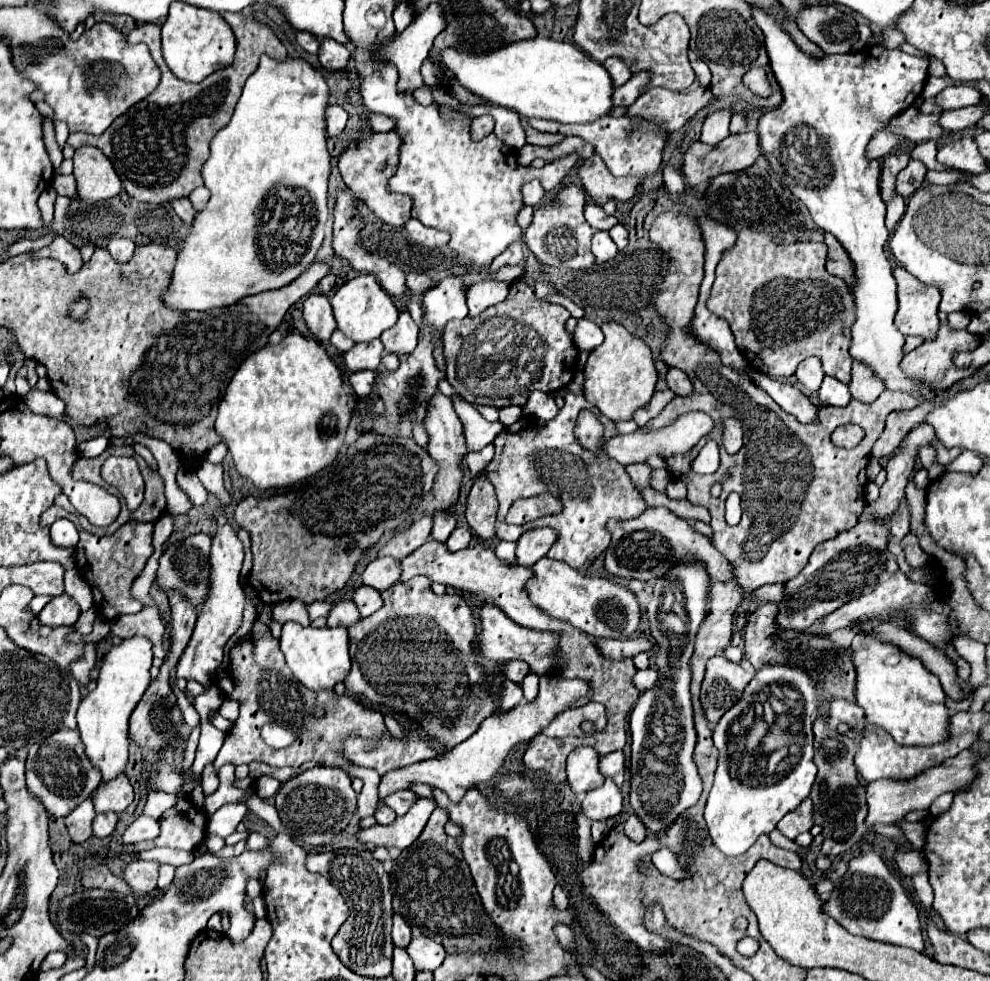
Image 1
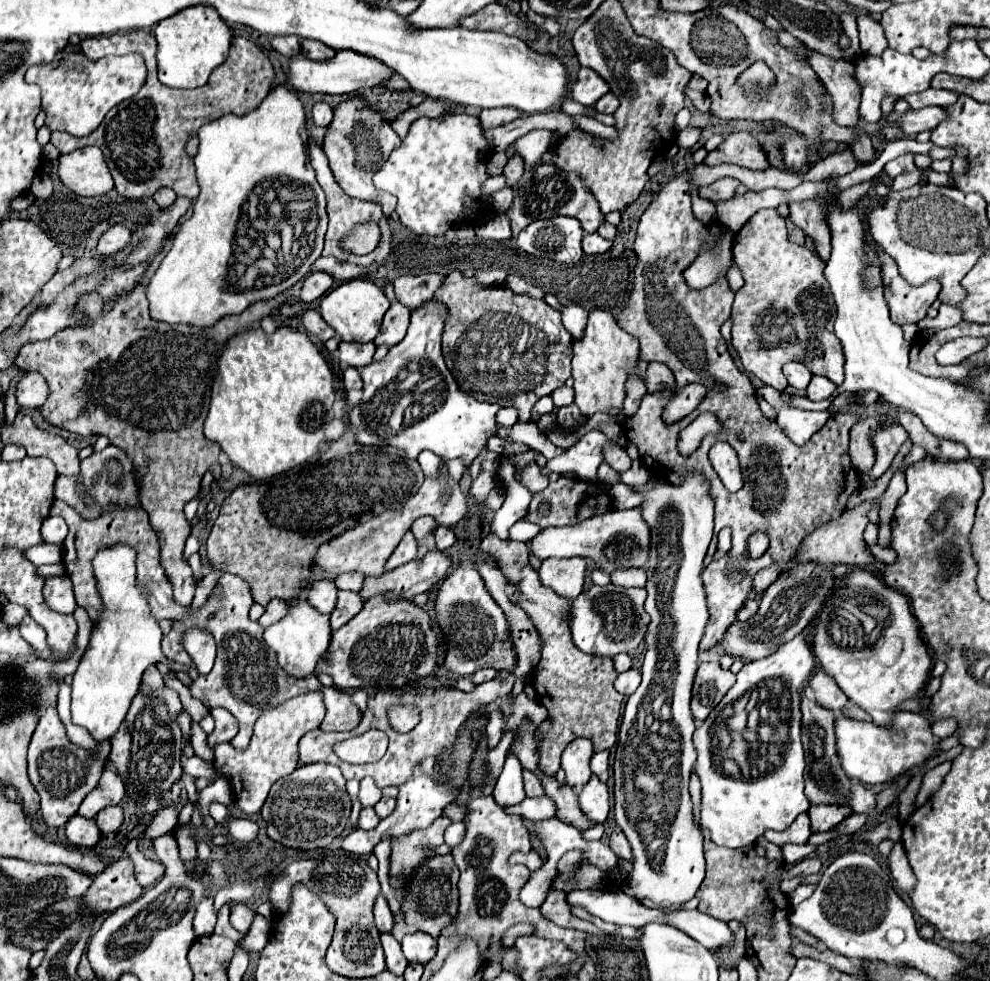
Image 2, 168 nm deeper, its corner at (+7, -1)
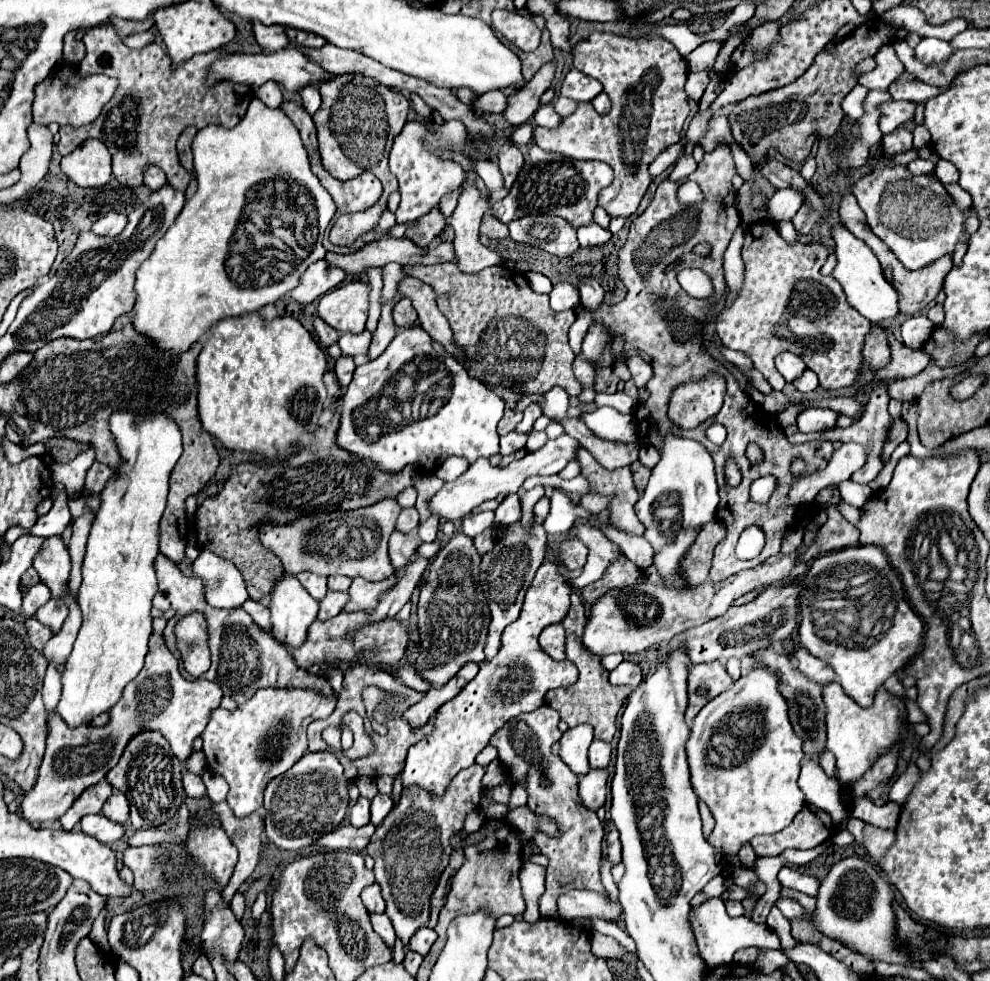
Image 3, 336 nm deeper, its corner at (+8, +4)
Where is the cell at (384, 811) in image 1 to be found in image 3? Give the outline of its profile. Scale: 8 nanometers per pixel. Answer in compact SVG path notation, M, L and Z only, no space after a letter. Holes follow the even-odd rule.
M360 796L358 802L350 808L348 822L352 826L366 826L370 822L370 800L366 800L366 798Z

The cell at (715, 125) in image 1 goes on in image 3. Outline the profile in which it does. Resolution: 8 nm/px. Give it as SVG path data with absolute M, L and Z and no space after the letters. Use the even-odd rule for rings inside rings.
M682 156L678 162L676 162L676 166L674 166L674 170L670 172L670 180L672 182L682 182L688 174L692 174L696 170L696 162L694 162L694 158L692 156Z

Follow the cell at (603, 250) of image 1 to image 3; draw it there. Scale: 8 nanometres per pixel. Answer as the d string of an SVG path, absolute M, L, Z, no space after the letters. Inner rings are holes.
M590 222L590 224L578 228L578 242L580 242L582 248L586 248L586 246L600 246L600 244L608 242L610 238L612 238L612 232L600 228L596 222Z

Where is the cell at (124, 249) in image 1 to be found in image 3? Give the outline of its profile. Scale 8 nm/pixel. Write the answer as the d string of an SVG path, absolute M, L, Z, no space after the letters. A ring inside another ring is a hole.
M108 212L92 224L92 232L98 236L118 236L126 226L126 214Z

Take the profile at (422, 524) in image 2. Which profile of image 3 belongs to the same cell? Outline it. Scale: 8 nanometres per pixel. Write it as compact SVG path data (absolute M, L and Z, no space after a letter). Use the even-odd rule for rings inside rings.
M404 508L396 520L396 530L410 534L418 526L418 510L416 508Z

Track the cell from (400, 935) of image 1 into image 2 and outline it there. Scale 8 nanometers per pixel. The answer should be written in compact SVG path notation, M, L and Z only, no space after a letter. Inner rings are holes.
M383 895L377 897L373 913L375 913L375 925L377 925L379 933L391 933L391 929L393 929L393 913L391 913L391 909L389 909Z

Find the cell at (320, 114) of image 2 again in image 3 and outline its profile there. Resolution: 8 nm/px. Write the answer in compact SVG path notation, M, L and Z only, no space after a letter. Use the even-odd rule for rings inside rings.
M304 86L298 94L302 96L302 104L304 104L304 108L310 114L314 114L320 108L320 92L318 92L318 86Z

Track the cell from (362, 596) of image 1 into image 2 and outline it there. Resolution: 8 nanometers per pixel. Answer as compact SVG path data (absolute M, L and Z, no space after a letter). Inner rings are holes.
M339 591L337 607L331 613L331 627L333 629L343 627L347 621L351 621L363 609L363 605L365 605L365 601L361 599L359 593L355 593L355 591Z

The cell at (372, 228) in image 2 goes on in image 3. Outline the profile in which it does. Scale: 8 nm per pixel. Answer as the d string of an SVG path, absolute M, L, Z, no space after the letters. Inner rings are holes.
M364 74L330 76L328 80L320 82L320 94L322 106L314 114L314 124L318 132L318 150L324 168L338 180L350 180L352 176L368 170L382 182L384 188L380 200L374 206L364 212L344 214L334 222L330 230L330 242L336 246L350 246L360 234L374 230L382 210L386 208L390 192L398 190L398 180L388 168L388 154L392 150L394 138L408 122L410 102L402 92L382 86L378 80L366 78Z

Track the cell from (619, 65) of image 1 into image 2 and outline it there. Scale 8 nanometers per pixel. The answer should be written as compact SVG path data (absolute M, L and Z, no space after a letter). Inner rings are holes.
M581 67L577 81L571 87L571 99L583 103L583 105L595 105L599 97L609 93L607 81L593 69Z

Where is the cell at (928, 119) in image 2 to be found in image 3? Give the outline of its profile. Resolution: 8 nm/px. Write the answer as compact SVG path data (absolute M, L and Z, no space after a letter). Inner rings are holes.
M882 102L880 104L880 130L882 134L890 134L892 130L900 128L904 122L912 120L916 104L912 102Z

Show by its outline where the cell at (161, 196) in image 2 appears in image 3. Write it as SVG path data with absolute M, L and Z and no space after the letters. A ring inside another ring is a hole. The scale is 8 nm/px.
M148 166L144 172L144 184L150 190L158 190L162 184L166 184L166 176L158 166Z

